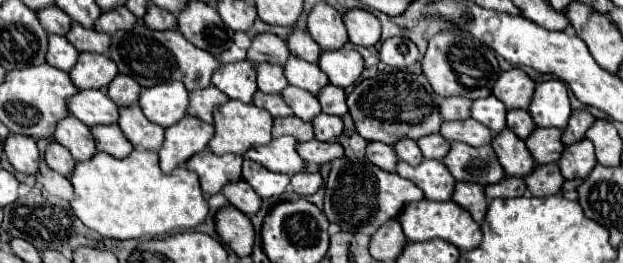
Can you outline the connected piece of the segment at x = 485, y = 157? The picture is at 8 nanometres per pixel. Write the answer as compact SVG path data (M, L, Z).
M450 142L450 152L442 160L450 174L462 182L494 184L504 178L504 170L492 150L492 146L468 146L464 142Z

